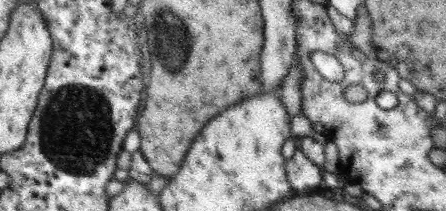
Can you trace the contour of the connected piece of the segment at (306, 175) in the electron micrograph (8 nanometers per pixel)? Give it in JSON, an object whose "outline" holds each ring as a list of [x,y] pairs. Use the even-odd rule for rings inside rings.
{"outline":[[[297,148],[291,159],[287,159],[287,177],[295,191],[317,188],[322,183],[323,167],[315,165]]]}

